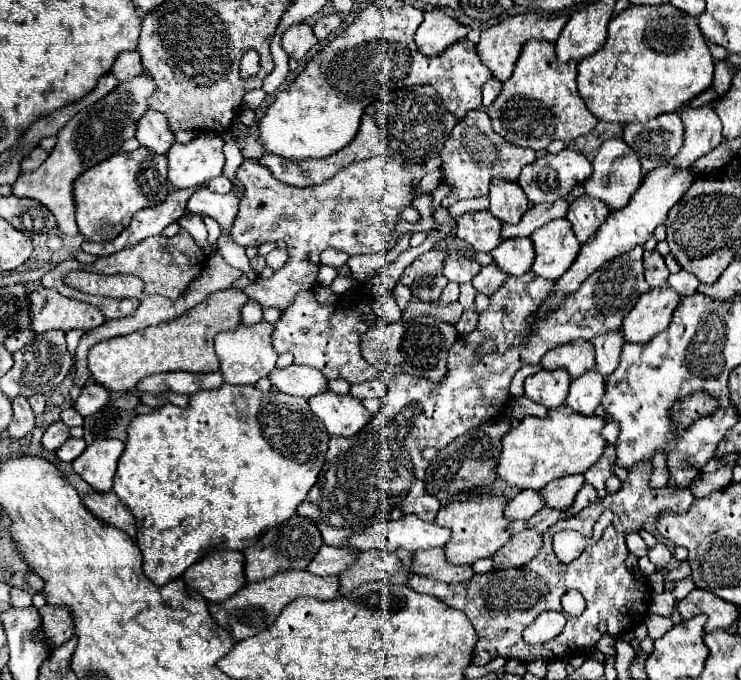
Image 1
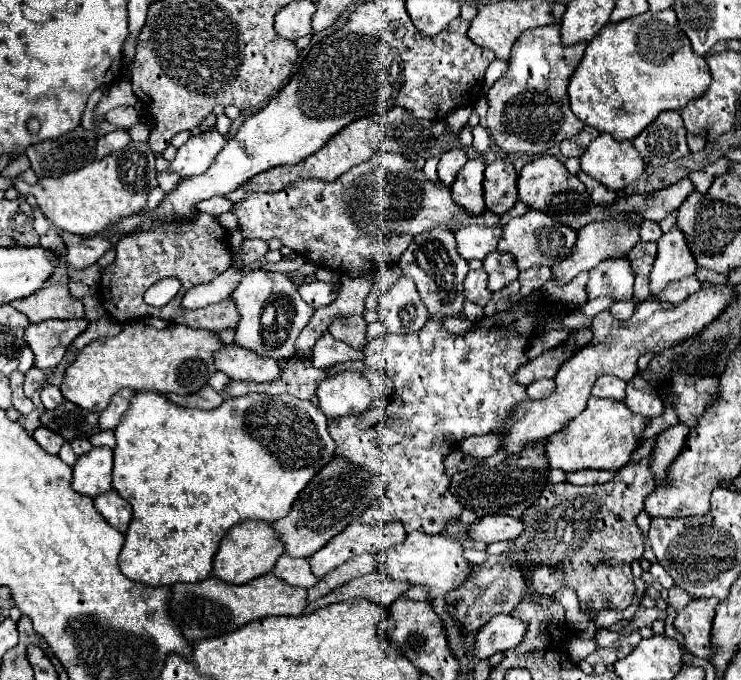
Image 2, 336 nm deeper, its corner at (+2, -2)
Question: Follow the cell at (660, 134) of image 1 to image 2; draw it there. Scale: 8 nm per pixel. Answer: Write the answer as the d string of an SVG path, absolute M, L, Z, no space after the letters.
M678 111L660 113L636 139L634 147L646 163L664 165L690 155L686 145L686 127Z

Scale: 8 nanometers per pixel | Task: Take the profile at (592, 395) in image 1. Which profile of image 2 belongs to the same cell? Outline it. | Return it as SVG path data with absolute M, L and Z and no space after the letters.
M604 375L596 381L596 385L592 389L592 395L602 397L602 399L622 401L624 399L624 387L626 387L626 381L618 379L618 377L612 377L612 375Z

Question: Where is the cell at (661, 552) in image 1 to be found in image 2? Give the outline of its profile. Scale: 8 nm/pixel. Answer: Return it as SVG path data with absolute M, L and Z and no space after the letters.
M654 563L654 565L650 567L650 575L652 575L652 577L654 577L654 581L658 581L664 589L670 589L670 587L674 585L672 577L668 575L668 571L666 571L660 563Z

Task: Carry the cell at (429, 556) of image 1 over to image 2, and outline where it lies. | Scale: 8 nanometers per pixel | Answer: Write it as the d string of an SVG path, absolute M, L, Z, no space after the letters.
M374 571L374 573L368 573L368 575L358 577L358 579L348 581L346 585L342 585L336 591L324 595L318 601L308 603L304 613L312 613L320 607L326 607L326 605L332 605L332 603L342 603L342 601L356 599L356 597L374 601L382 609L388 609L390 603L394 599L398 599L406 589L408 589L408 583L396 583L394 579L388 579L386 575L380 575L378 571Z

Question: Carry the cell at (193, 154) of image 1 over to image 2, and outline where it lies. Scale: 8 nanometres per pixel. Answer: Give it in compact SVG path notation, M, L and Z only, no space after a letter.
M216 129L208 131L208 133L192 135L178 149L178 153L176 153L176 157L172 161L166 161L162 156L156 157L156 169L158 171L172 169L180 177L200 175L200 173L204 173L212 165L214 157L224 147L224 143L226 143L226 139Z

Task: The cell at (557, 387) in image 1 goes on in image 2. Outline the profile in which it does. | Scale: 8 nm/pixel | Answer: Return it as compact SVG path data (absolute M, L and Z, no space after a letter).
M540 379L540 381L534 381L526 391L530 399L544 399L550 393L554 393L554 389L556 389L554 379Z

